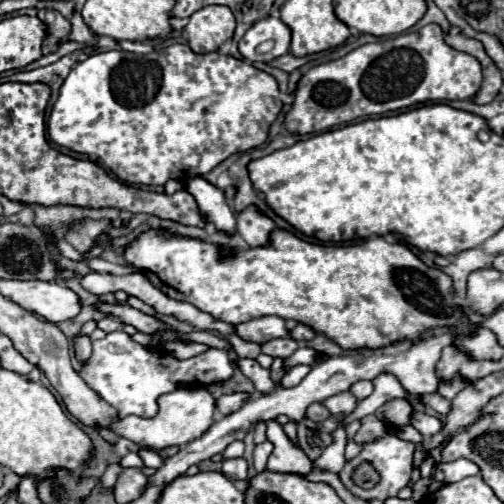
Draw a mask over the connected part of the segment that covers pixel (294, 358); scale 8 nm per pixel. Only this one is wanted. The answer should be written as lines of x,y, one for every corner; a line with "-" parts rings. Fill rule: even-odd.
298,348
290,358
284,360
284,370
290,372
294,366
300,364
314,366
316,364
316,356
318,356
318,352
312,350
312,348

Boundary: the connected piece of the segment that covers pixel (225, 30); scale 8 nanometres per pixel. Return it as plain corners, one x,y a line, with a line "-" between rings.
206,6
188,18
188,44
198,54
216,52
224,42
232,40
236,28
234,14
226,6

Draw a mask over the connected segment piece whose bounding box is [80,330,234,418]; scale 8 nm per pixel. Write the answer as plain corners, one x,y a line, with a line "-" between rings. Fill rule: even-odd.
116,330
106,334
102,340
92,344
92,358
82,366
82,380
110,406
114,406
120,416
142,416
152,418
158,412
156,398
160,394
172,392
180,386
206,386
216,380
230,380
234,374
234,364
230,354
220,348
208,348
206,352
188,358
174,360
162,350
144,348
134,342
126,332

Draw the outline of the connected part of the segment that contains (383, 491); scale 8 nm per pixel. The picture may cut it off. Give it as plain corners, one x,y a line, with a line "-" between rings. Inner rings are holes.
388,432
384,438
380,438
380,440
376,440
376,442
362,444
362,454
360,454
358,458
346,462
346,468
340,472
340,478
342,478
344,486
346,486
354,496
358,496
358,498
364,498
364,500
372,500
372,498
386,500
386,498
390,498
390,496
396,496
398,490
404,488
404,486
410,482
410,474
412,474
412,454
414,454
414,444
412,444
412,442
400,440
400,438
396,438
394,434
-
364,462
370,462
370,464
376,468
378,476
380,476
378,484
376,484
374,488
370,488
370,490
364,490
364,488
356,486
354,480
352,480
356,468
358,468
360,464
364,464

